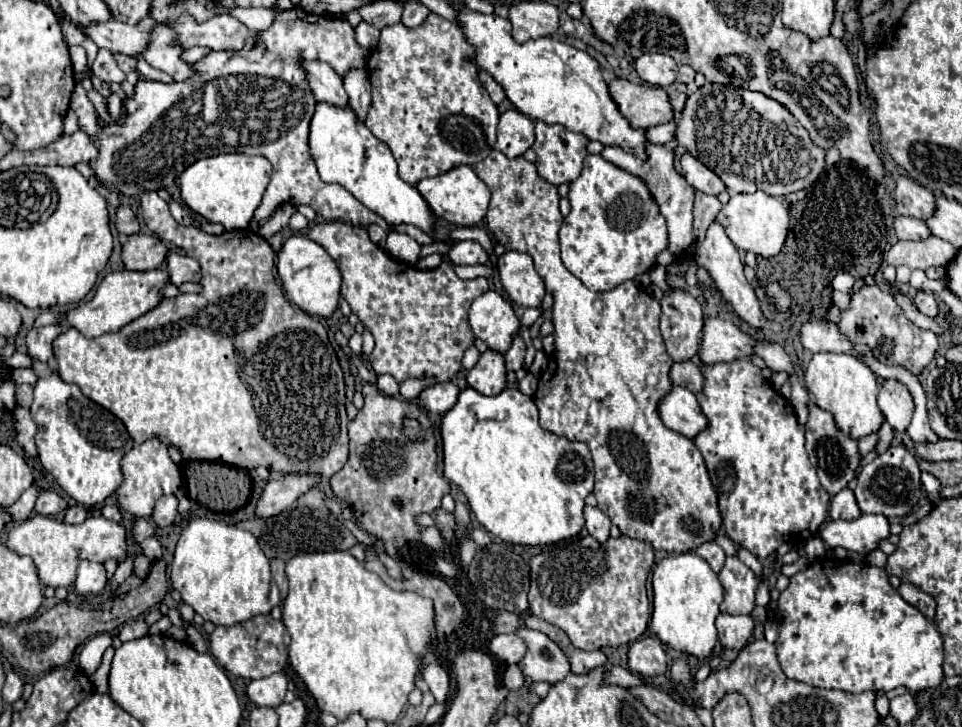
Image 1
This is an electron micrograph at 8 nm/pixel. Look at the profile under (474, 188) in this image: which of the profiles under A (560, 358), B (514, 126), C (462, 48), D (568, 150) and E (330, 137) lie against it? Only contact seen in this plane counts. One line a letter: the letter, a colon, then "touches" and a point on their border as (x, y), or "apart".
A: touches (486, 186)
B: apart
C: touches (443, 173)
D: apart
E: touches (425, 201)

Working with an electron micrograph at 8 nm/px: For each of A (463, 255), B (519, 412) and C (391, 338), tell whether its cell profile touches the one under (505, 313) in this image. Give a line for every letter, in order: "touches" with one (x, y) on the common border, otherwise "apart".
A: apart
B: apart
C: touches (469, 310)

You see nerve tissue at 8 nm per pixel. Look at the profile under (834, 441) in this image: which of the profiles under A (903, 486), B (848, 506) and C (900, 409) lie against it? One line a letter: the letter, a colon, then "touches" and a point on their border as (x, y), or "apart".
A: touches (856, 475)
B: touches (840, 489)
C: apart

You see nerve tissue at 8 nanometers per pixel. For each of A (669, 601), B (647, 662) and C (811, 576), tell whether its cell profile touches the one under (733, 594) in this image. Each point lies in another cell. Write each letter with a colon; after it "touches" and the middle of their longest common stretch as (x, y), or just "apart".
A: touches (723, 592)
B: apart
C: apart

